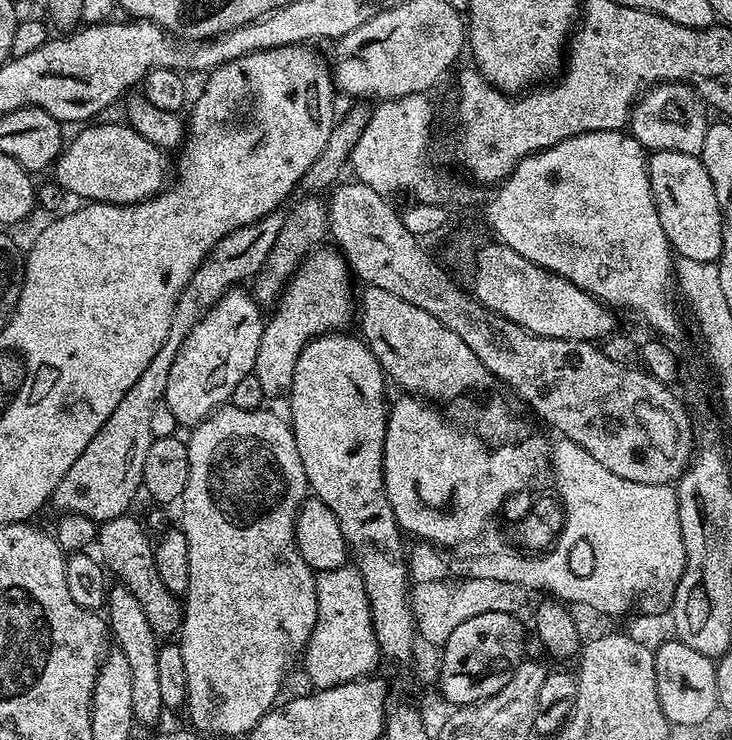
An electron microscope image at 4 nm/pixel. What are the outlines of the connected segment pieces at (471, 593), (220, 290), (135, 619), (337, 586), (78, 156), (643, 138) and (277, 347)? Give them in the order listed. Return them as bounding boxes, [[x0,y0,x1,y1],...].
[[410,578,530,648],[51,210,287,522],[106,582,166,724],[304,564,382,689],[54,123,170,204],[630,82,710,156],[254,246,354,401]]

